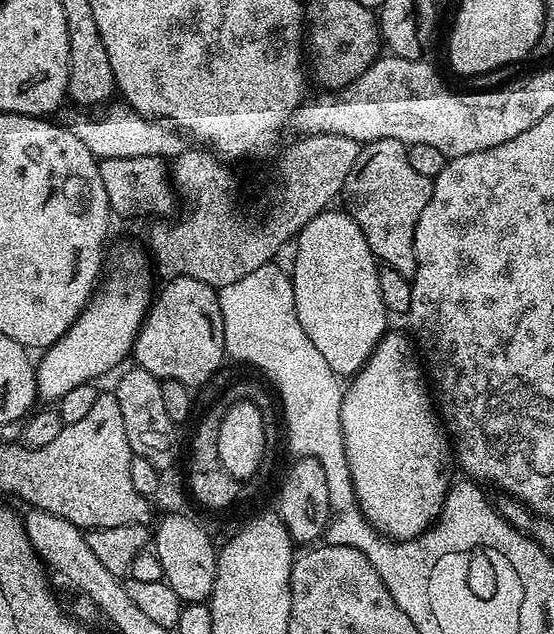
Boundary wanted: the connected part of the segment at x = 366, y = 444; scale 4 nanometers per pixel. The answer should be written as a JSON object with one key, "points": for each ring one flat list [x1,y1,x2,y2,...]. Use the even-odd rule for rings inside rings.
{"points":[[390,329,379,340,379,344,374,348,373,354,369,357,365,367,358,374,352,375,353,382,344,387,342,396,342,414,341,414,341,435,345,441,345,455,349,465,349,475,353,481,353,491,357,497,357,502,361,505,361,511,366,520,386,538,400,540,403,538,414,538,423,531,429,529,437,517,441,515,441,509,445,503,445,497,451,485,451,479,454,477,452,466,455,466,455,454,451,449,451,439,439,417,439,411,431,397,430,387,427,385,427,374,415,353,414,343,411,341,408,333,400,334,399,331]]}

